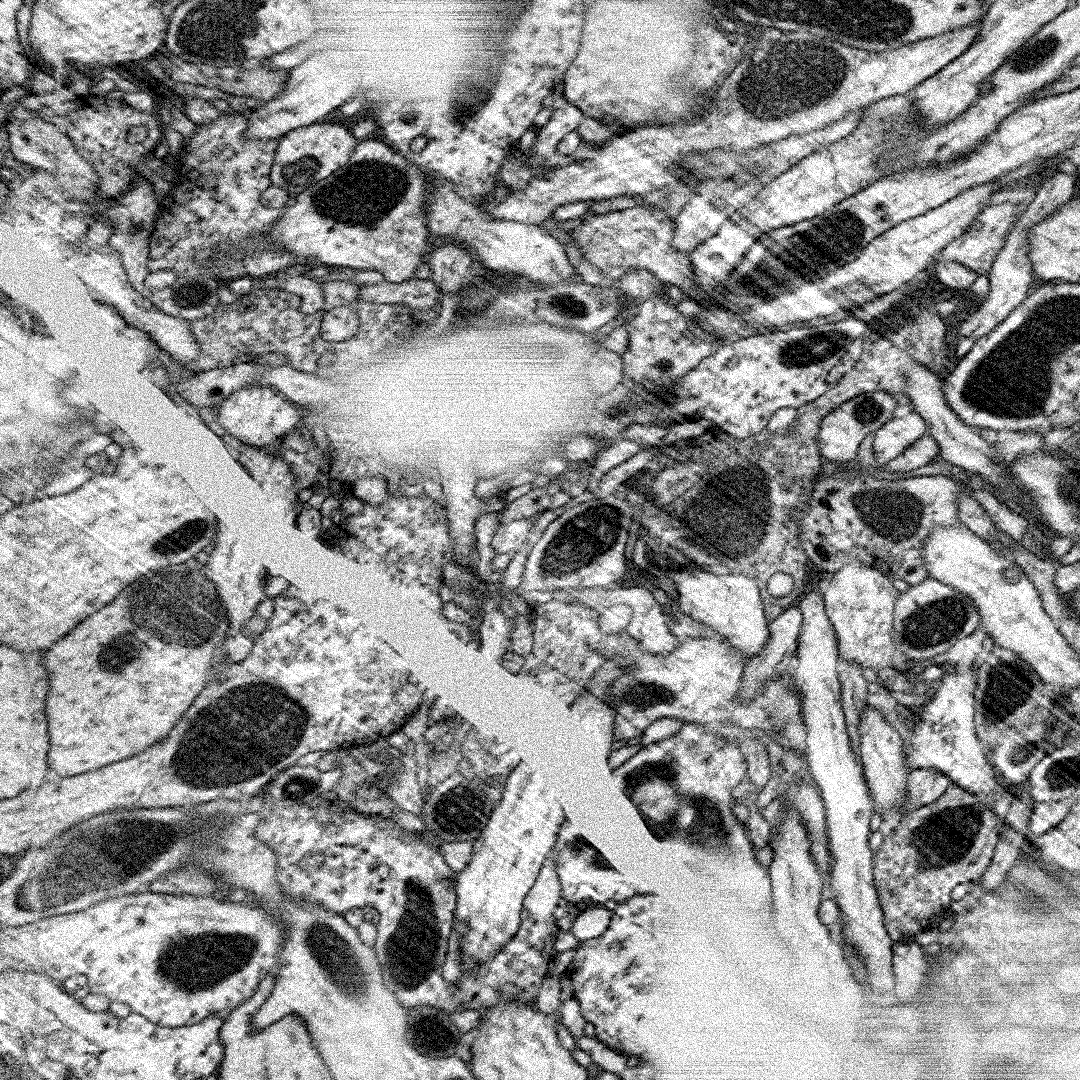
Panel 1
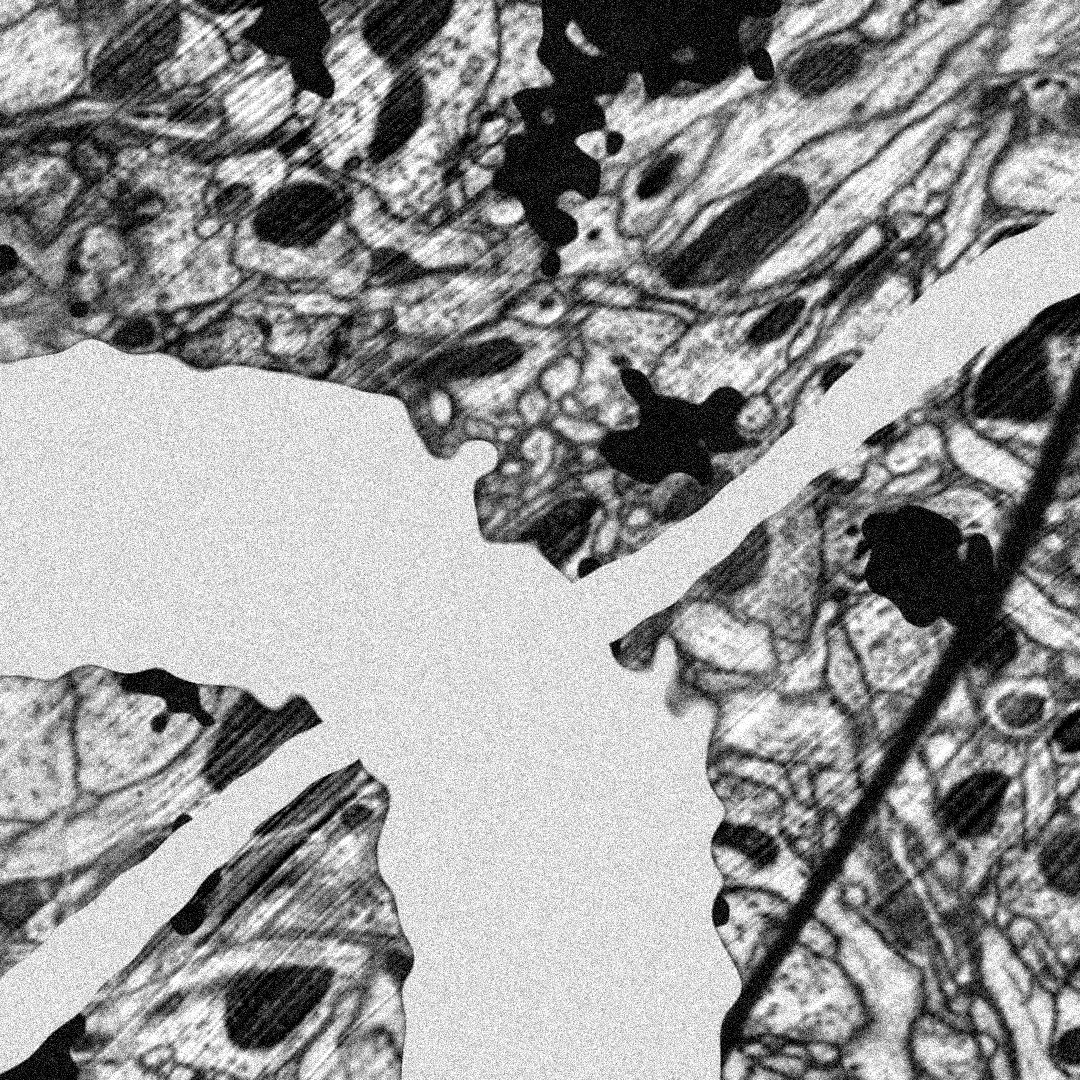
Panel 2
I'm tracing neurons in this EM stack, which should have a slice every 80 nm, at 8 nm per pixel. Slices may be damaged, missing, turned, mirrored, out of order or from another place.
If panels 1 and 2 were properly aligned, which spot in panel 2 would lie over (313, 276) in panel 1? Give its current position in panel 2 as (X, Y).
(255, 295)

